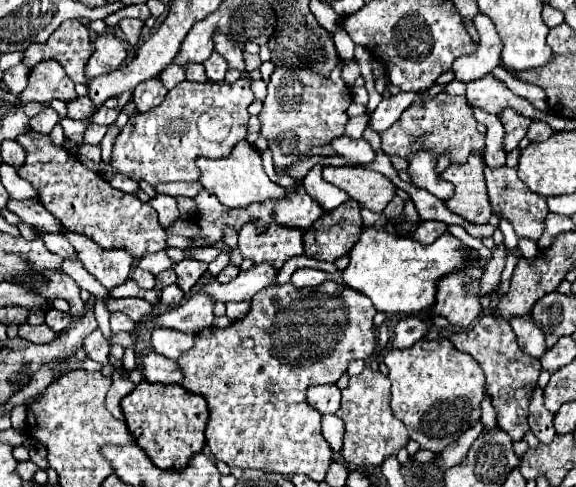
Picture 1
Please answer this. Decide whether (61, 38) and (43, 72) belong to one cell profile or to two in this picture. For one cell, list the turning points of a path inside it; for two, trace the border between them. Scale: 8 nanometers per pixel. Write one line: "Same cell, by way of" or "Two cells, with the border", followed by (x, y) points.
Two cells, with the border (31, 68), (38, 65), (40, 61), (57, 59), (64, 66), (68, 77), (75, 84)

